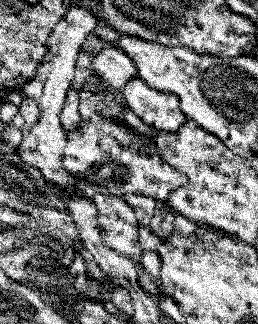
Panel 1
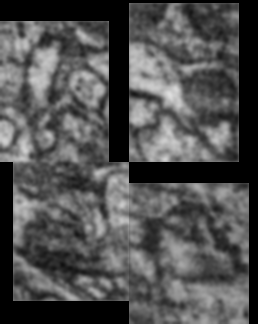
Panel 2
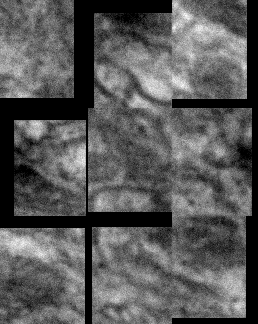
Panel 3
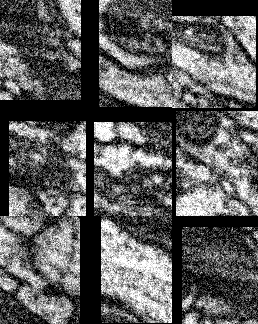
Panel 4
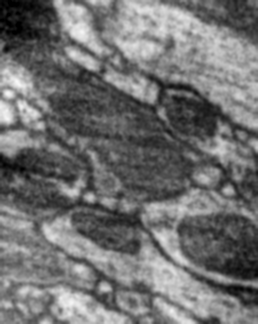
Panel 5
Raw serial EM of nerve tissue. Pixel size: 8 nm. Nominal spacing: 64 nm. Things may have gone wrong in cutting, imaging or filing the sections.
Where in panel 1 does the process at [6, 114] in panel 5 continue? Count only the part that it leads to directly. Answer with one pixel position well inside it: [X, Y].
[30, 111]

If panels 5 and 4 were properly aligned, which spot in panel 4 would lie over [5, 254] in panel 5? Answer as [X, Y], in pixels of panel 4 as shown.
[13, 159]

